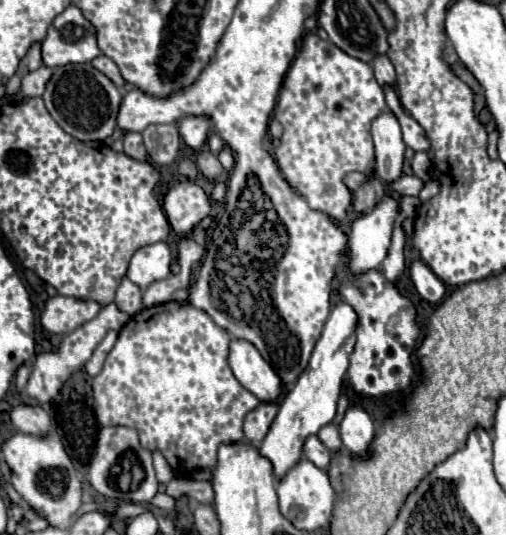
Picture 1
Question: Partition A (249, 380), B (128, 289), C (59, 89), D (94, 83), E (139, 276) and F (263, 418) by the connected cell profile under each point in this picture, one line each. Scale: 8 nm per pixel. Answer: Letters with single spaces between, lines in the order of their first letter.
A
B
C D
E
F

